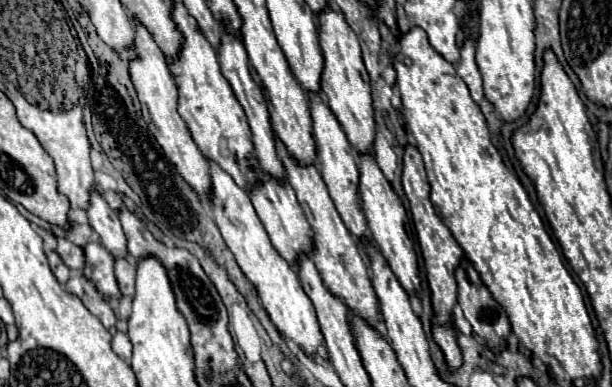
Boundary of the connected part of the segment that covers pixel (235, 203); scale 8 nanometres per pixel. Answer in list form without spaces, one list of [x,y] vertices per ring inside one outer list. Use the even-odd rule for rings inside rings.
[[[211,164],[211,180],[213,180],[213,192],[211,192],[209,206],[213,218],[221,230],[227,248],[233,252],[241,272],[257,290],[259,302],[267,310],[271,322],[283,336],[295,342],[307,356],[317,354],[317,348],[323,346],[325,340],[315,316],[315,308],[297,280],[297,272],[273,248],[247,192],[237,188],[235,180],[227,172],[221,172],[221,168],[213,168],[213,164]]]

